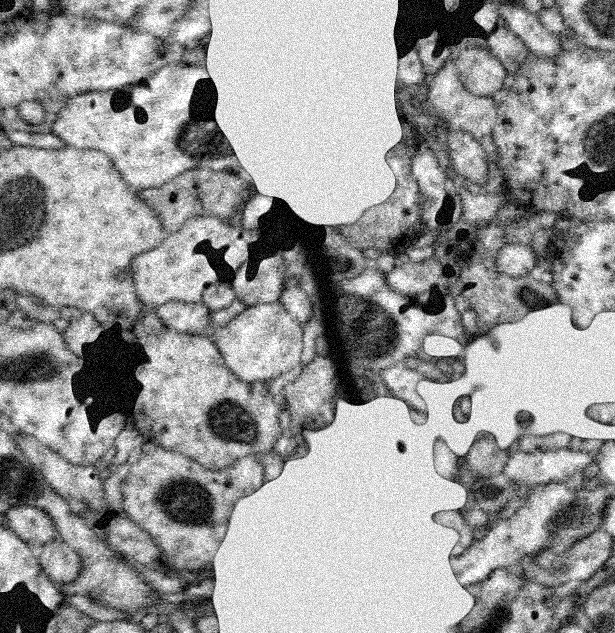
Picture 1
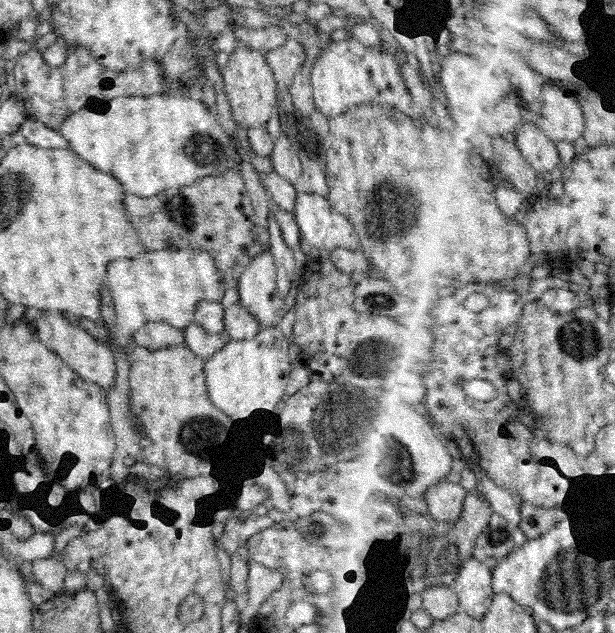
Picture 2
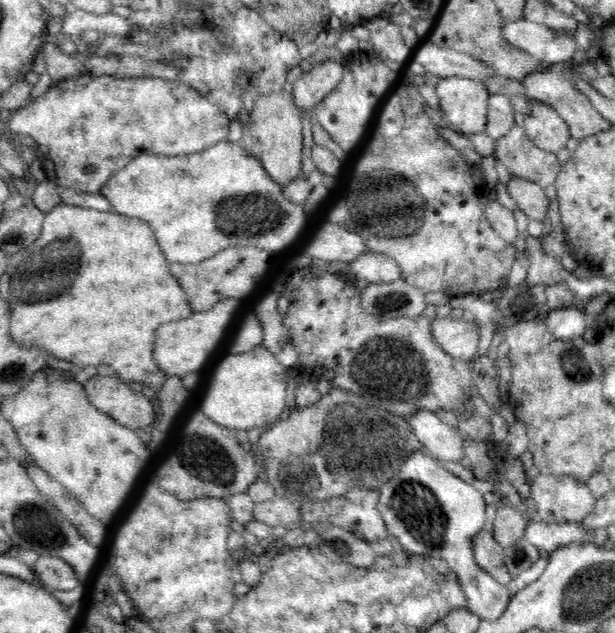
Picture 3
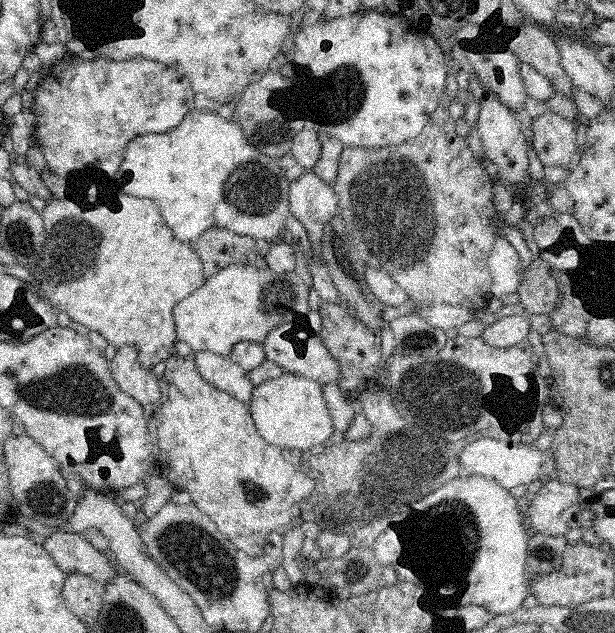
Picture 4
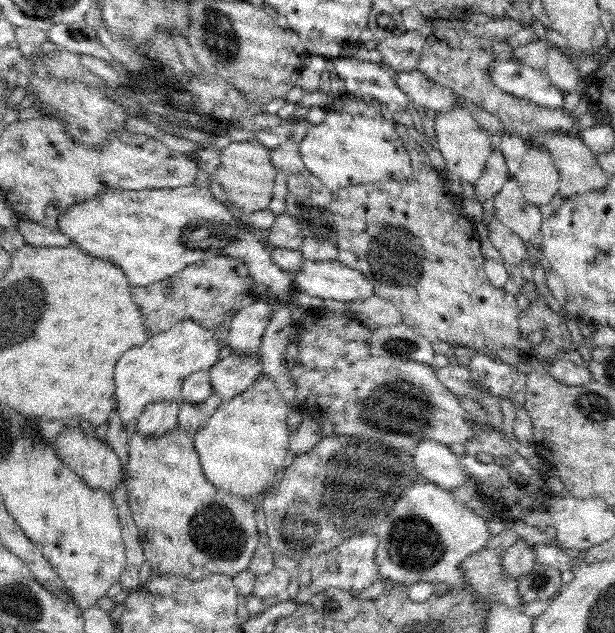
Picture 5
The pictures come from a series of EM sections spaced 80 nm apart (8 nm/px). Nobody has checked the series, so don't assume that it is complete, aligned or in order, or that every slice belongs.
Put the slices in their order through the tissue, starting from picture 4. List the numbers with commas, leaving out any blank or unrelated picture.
4, 1, 3, 5, 2

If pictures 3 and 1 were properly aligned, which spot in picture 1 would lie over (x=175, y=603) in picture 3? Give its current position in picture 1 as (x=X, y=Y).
(x=202, y=561)

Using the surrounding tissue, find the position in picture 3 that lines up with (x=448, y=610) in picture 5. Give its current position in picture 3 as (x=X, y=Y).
(x=445, y=578)

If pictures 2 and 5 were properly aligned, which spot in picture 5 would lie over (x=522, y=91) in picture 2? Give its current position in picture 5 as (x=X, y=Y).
(x=504, y=156)

